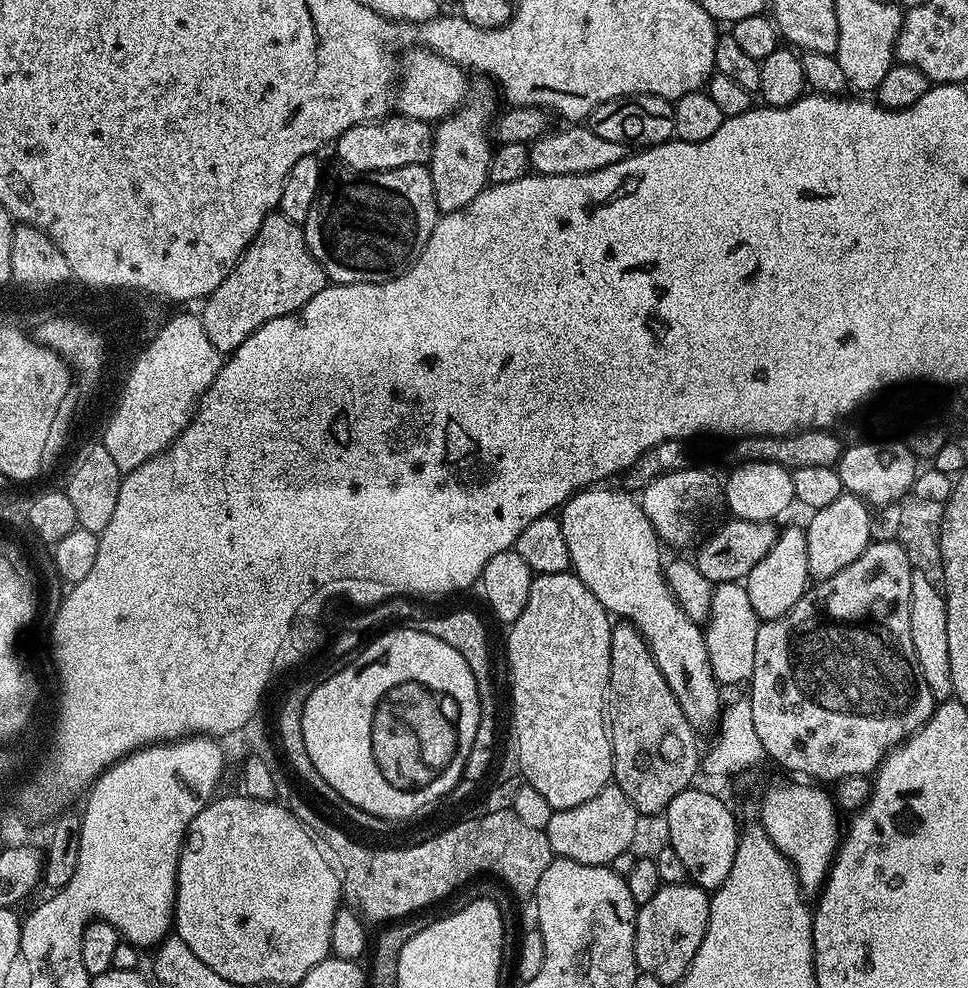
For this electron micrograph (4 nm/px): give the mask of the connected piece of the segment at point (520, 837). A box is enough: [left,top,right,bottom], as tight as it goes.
[282,789,554,926]

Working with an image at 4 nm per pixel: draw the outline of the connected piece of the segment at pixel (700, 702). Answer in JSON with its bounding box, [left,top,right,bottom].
[559,486,722,733]

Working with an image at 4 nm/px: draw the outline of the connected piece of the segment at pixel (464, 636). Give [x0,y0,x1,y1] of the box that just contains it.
[426,612,496,781]

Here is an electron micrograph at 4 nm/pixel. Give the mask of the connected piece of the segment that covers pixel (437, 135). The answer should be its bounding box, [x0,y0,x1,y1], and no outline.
[430,92,494,213]

